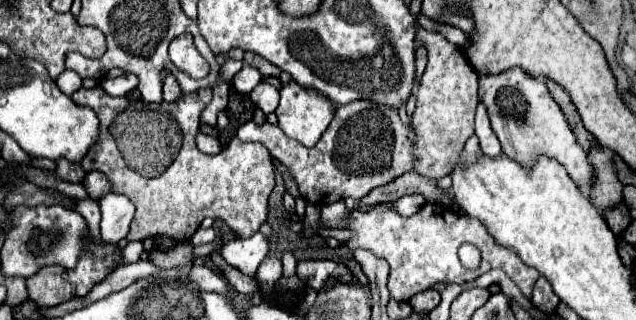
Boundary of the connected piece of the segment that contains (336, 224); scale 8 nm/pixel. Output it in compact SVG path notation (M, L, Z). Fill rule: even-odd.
M335 202L335 204L325 204L321 208L321 224L329 230L335 230L335 228L349 230L351 238L345 244L351 250L363 248L363 250L373 252L375 256L383 256L387 260L387 264L391 266L389 284L387 284L389 294L391 294L391 298L395 298L399 302L409 300L417 292L429 290L431 286L435 286L439 282L449 282L449 284L473 282L481 274L495 270L495 268L503 270L519 286L521 294L527 300L531 300L533 286L539 278L539 272L525 266L513 254L513 250L501 250L501 246L497 246L493 242L493 238L489 238L489 234L485 234L485 228L481 226L481 222L477 222L477 218L465 218L463 214L457 214L451 208L445 208L439 204L427 202L407 220L389 202L377 204L369 210L363 210L363 208L349 210L345 206L345 202ZM381 226L385 232L381 230ZM399 234L401 234L401 238L399 238ZM465 242L475 244L481 250L483 262L481 262L479 270L465 270L461 266L457 250Z

